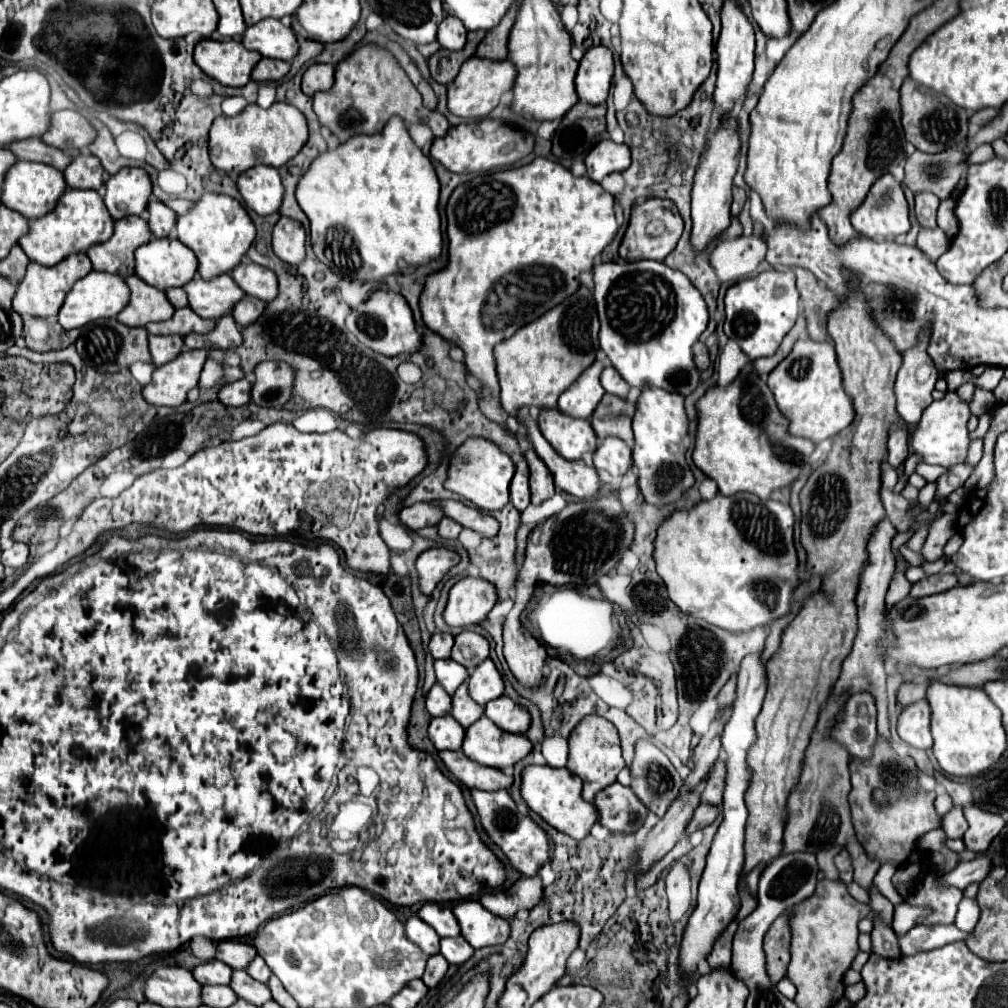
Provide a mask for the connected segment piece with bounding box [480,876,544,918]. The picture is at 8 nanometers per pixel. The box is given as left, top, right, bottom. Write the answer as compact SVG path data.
M524 876L518 882L514 882L512 888L486 894L480 898L482 906L490 910L492 914L500 918L512 918L518 910L532 910L536 904L540 904L544 894L542 880L538 876Z

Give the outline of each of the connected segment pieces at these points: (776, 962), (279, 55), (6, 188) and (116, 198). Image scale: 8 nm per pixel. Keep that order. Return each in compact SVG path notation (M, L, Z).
M782 914L764 936L764 954L766 954L766 972L770 982L778 984L786 976L790 962L790 926L786 914Z
M266 18L254 26L248 26L242 34L242 44L248 50L256 50L266 58L290 62L298 54L298 42L292 28L280 20Z
M18 160L6 174L6 180L2 186L2 204L6 208L20 212L28 220L34 220L34 218L40 218L42 214L48 214L56 206L64 190L66 190L66 182L60 170L46 164L38 164L38 162Z
M122 168L106 178L104 188L104 202L114 220L140 216L152 194L152 182L144 168Z

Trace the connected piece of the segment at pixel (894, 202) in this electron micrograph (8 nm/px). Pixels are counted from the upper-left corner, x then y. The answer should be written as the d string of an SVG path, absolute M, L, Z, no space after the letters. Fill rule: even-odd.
M882 174L872 184L864 202L852 212L850 222L858 234L872 238L872 240L890 240L898 234L906 234L910 230L910 220L908 220L908 204L906 204L900 182L896 182L892 174Z

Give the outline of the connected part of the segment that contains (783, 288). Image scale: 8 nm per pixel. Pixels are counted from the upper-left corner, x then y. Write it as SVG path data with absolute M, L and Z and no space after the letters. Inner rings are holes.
M792 270L760 272L754 278L746 278L730 286L724 296L724 304L726 336L736 340L750 360L772 356L800 314L800 294L796 290L796 276Z

